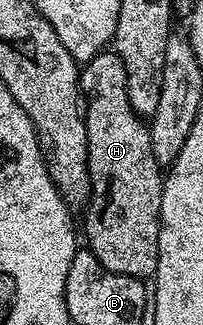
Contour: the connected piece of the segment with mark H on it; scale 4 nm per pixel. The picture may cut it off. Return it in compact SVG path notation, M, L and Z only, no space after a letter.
M106 49L90 59L79 71L79 86L84 99L87 157L89 158L89 201L84 208L83 239L103 269L145 281L157 274L159 233L161 232L161 189L163 167L151 149L146 120L131 109L127 99L127 69L116 51Z

